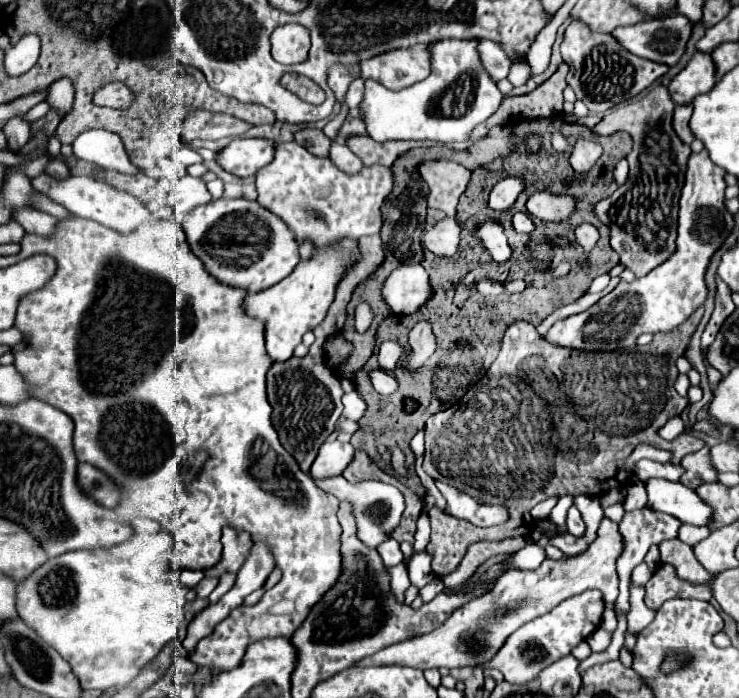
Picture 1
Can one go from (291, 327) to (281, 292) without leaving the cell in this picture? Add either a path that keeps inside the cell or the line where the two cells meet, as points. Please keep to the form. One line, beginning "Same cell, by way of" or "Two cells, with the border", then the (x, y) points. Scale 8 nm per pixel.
Same cell, by way of (283, 310)

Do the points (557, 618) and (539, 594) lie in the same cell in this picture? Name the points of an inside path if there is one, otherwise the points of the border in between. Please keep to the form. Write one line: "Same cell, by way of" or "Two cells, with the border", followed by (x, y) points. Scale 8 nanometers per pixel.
Two cells, with the border (517, 631), (526, 623), (542, 615), (547, 615), (563, 600), (586, 591)

